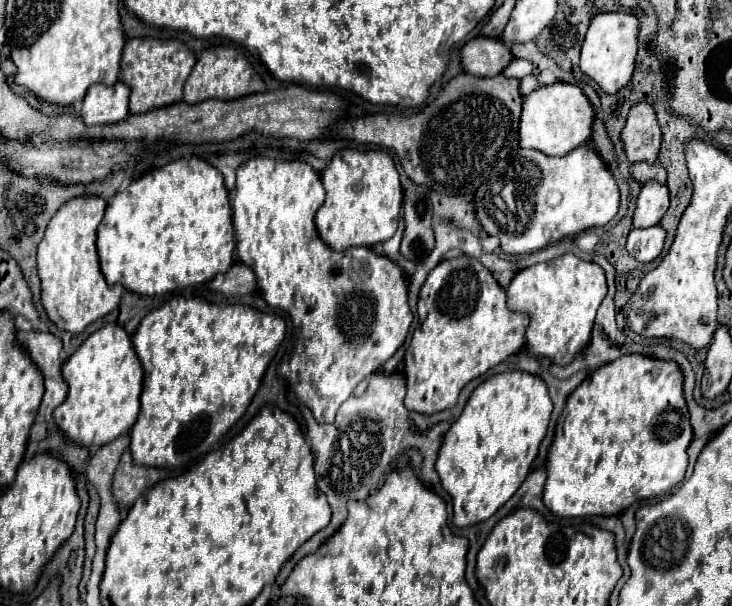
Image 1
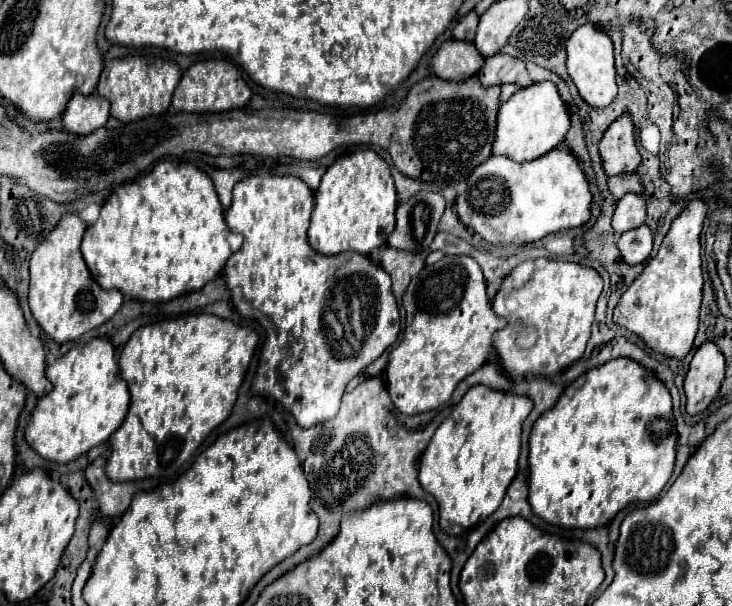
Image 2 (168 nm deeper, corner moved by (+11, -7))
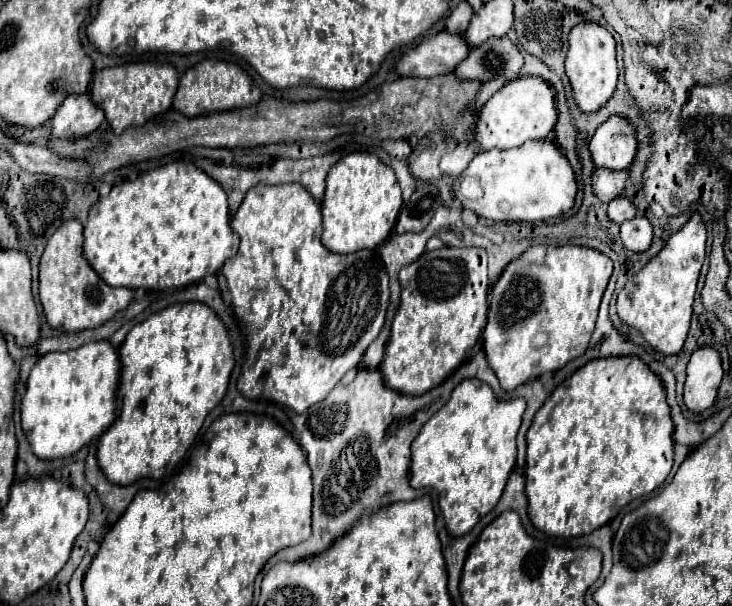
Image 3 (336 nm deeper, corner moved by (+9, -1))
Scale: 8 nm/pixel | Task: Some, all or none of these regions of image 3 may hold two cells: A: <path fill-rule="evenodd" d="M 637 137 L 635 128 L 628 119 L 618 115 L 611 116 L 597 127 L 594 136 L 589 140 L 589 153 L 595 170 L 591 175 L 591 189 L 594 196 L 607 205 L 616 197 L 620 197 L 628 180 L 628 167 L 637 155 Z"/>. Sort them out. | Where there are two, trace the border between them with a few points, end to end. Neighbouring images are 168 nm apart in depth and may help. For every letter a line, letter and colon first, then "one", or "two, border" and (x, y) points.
A: two, border (595, 169), (605, 167), (611, 169), (625, 168), (627, 170)

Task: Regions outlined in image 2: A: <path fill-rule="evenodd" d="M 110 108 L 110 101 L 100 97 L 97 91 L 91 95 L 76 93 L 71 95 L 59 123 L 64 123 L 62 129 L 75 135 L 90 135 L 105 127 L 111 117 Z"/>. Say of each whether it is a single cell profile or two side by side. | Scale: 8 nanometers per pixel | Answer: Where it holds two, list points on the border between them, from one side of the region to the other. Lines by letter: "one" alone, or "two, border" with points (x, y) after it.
A: one

